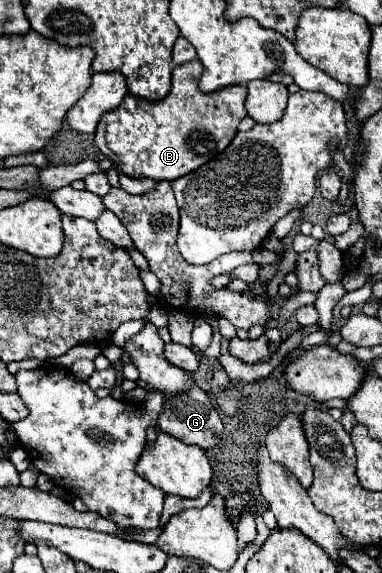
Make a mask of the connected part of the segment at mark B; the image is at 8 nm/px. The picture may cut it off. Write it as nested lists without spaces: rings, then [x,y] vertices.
[[[191,61],[173,69],[173,87],[161,101],[143,101],[127,95],[123,103],[107,111],[95,133],[99,151],[113,161],[117,171],[141,179],[175,181],[219,155],[235,137],[239,121],[247,115],[247,85],[231,85],[213,93],[201,93],[197,81],[201,63]]]

